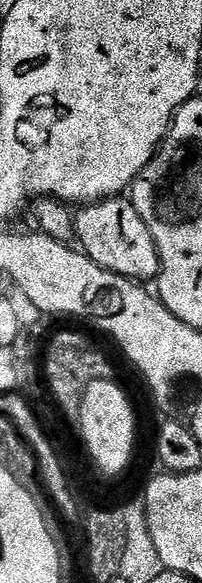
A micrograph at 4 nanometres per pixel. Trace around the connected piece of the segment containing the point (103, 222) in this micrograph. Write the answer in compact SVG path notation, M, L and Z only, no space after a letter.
M127 197L106 198L102 202L85 205L81 210L84 211L75 215L76 239L79 249L90 260L141 284L151 283L151 278L153 281L159 275L160 256L154 236Z

